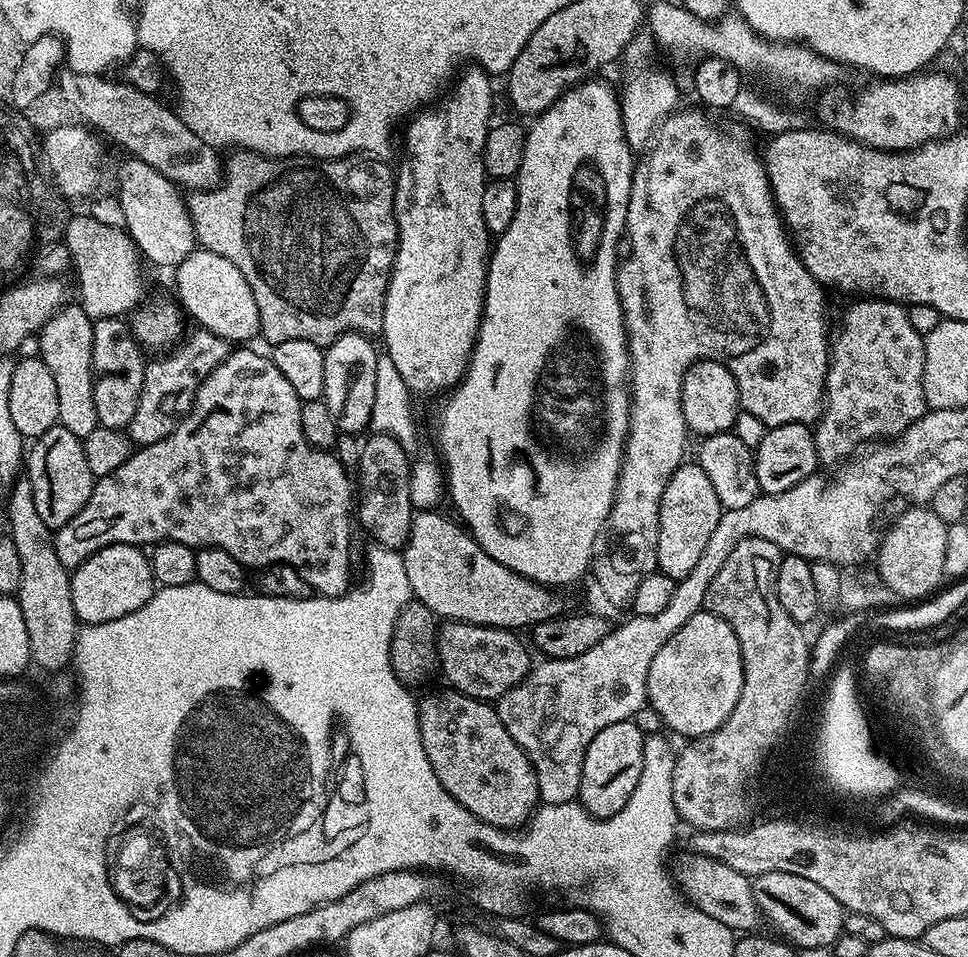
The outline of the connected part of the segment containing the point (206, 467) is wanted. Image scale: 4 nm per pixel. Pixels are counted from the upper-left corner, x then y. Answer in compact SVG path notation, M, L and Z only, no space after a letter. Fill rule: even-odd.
M240 346L237 350L229 351L228 357L225 358L217 368L207 376L206 379L202 382L202 386L198 391L196 391L196 401L192 404L192 409L188 411L187 416L176 425L176 429L170 433L166 438L162 438L158 442L153 444L146 444L140 447L137 447L133 451L132 455L129 456L126 462L122 462L122 466L113 468L110 474L99 477L93 483L92 493L90 498L86 502L86 506L82 506L82 510L78 510L78 514L74 514L74 518L68 524L63 524L61 528L55 529L54 539L56 542L56 549L58 550L58 562L62 562L62 566L69 570L75 570L79 564L86 562L86 558L90 558L98 550L102 550L106 546L114 546L115 544L135 544L137 546L155 546L158 544L164 543L166 540L173 540L174 542L182 542L186 546L195 548L197 550L202 548L221 548L226 550L226 554L230 554L234 557L239 564L244 565L245 569L248 570L259 570L265 568L268 564L289 564L294 566L294 570L298 570L298 574L302 574L302 578L306 578L306 582L310 582L313 593L322 595L322 596L343 596L345 592L348 591L350 587L350 581L348 581L348 551L352 548L352 524L354 526L354 480L350 475L348 477L348 472L346 469L340 465L340 460L333 454L331 451L316 448L311 444L306 438L306 434L302 434L302 414L300 413L301 400L298 398L298 394L294 394L294 389L290 387L290 382L286 382L286 378L282 375L282 370L278 370L278 366L274 366L271 355L265 354L264 356L260 352L255 352L254 349L248 348L252 346Z

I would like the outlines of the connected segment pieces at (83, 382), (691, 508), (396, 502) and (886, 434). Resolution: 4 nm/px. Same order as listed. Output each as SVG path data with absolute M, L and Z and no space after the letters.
M72 302L53 314L38 333L41 342L39 357L50 366L50 374L54 374L54 382L58 385L58 422L70 430L70 434L81 438L100 427L98 410L94 408L93 323L79 303Z
M685 462L678 470L674 470L670 482L666 482L666 490L660 503L657 569L677 582L688 577L698 563L698 558L702 558L702 550L706 550L706 542L710 542L714 526L718 526L721 511L718 494L714 494L714 486L710 486L710 478L706 478L706 470L702 470L699 462Z
M371 433L369 437L358 456L356 518L375 543L400 550L408 541L414 515L409 484L412 462L409 453L396 438L380 433Z
M860 298L844 312L840 325L830 336L828 373L824 383L824 410L814 425L816 459L821 465L839 465L859 444L879 438L896 438L928 408L924 397L924 336L910 326L907 307L895 300Z

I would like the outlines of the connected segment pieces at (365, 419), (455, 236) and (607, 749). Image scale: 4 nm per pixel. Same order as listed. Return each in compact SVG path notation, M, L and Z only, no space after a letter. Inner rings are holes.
M347 332L333 344L327 345L324 354L326 382L322 399L326 406L330 406L330 414L334 414L334 422L341 433L360 432L370 425L370 414L374 410L374 378L378 370L378 349L372 344L375 343L360 332Z
M465 67L455 77L456 85L447 89L448 97L446 92L439 102L417 111L407 121L404 157L400 160L400 169L397 167L394 172L394 210L400 239L386 290L382 341L388 347L385 349L390 362L394 362L398 374L402 374L402 382L406 382L408 391L413 394L443 393L455 388L464 379L472 348L476 344L480 320L484 317L490 234L482 222L482 194L486 183L482 154L493 119L492 84L488 80L491 80L489 73L483 68Z
M635 719L619 720L594 734L590 746L586 746L586 754L582 762L582 778L580 779L580 805L591 816L606 817L618 814L626 802L630 802L630 794L634 794L634 786L638 786L638 778L642 775L644 755L642 746L646 735L636 725Z

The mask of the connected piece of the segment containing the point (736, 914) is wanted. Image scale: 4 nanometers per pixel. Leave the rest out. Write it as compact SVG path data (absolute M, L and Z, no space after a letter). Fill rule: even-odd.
M693 855L691 859L692 862L684 863L679 874L676 874L679 887L688 897L689 903L710 915L710 918L721 921L733 932L755 931L755 927L762 922L762 913L756 904L755 887L751 877L709 856Z

